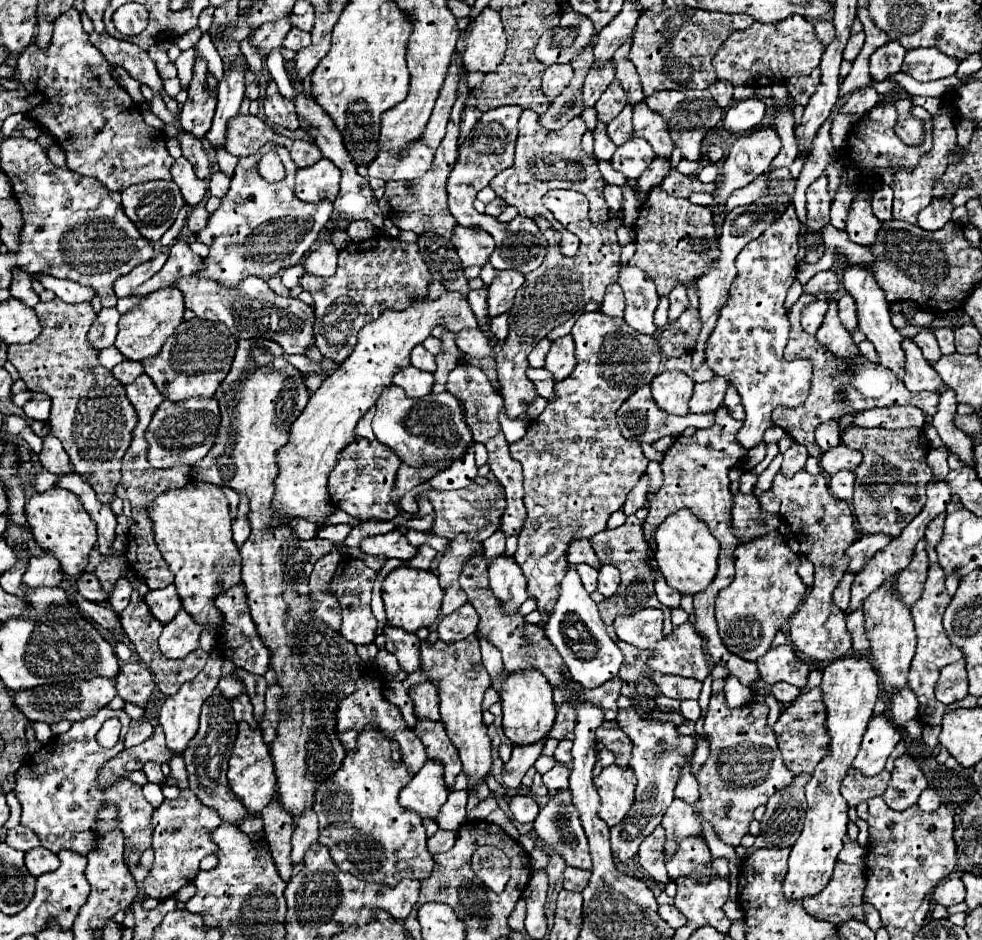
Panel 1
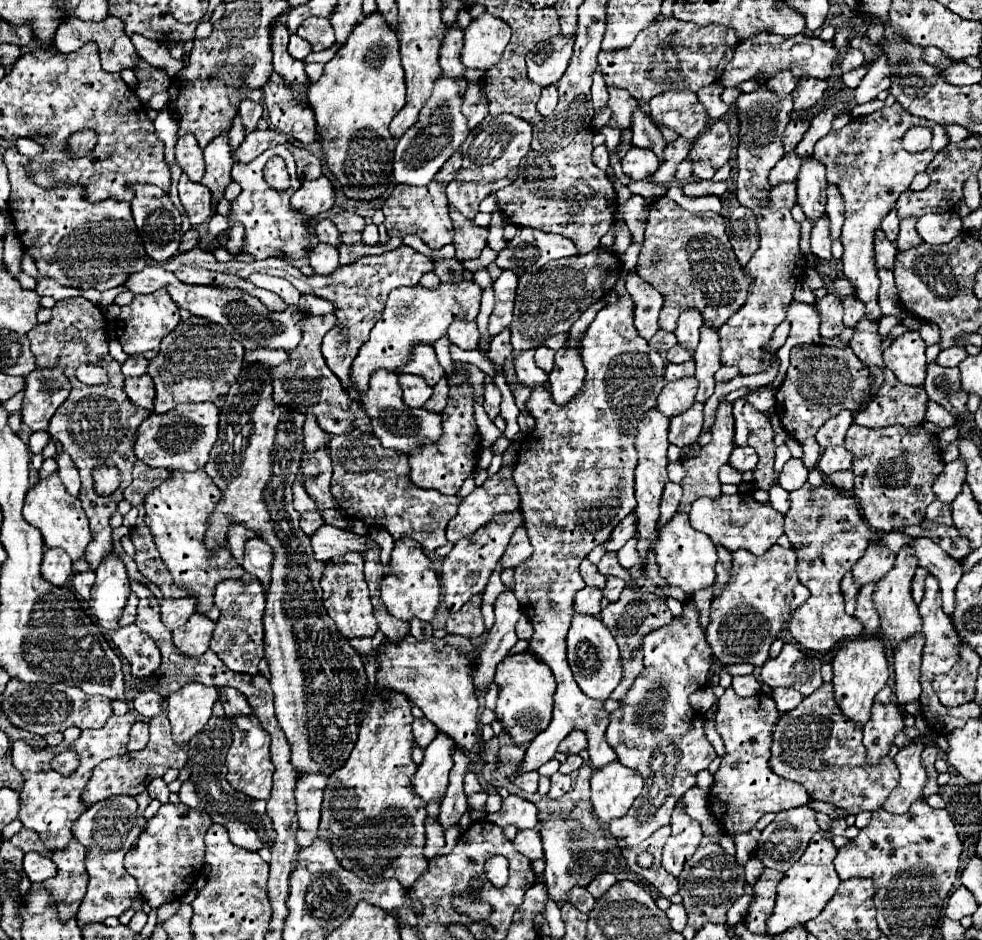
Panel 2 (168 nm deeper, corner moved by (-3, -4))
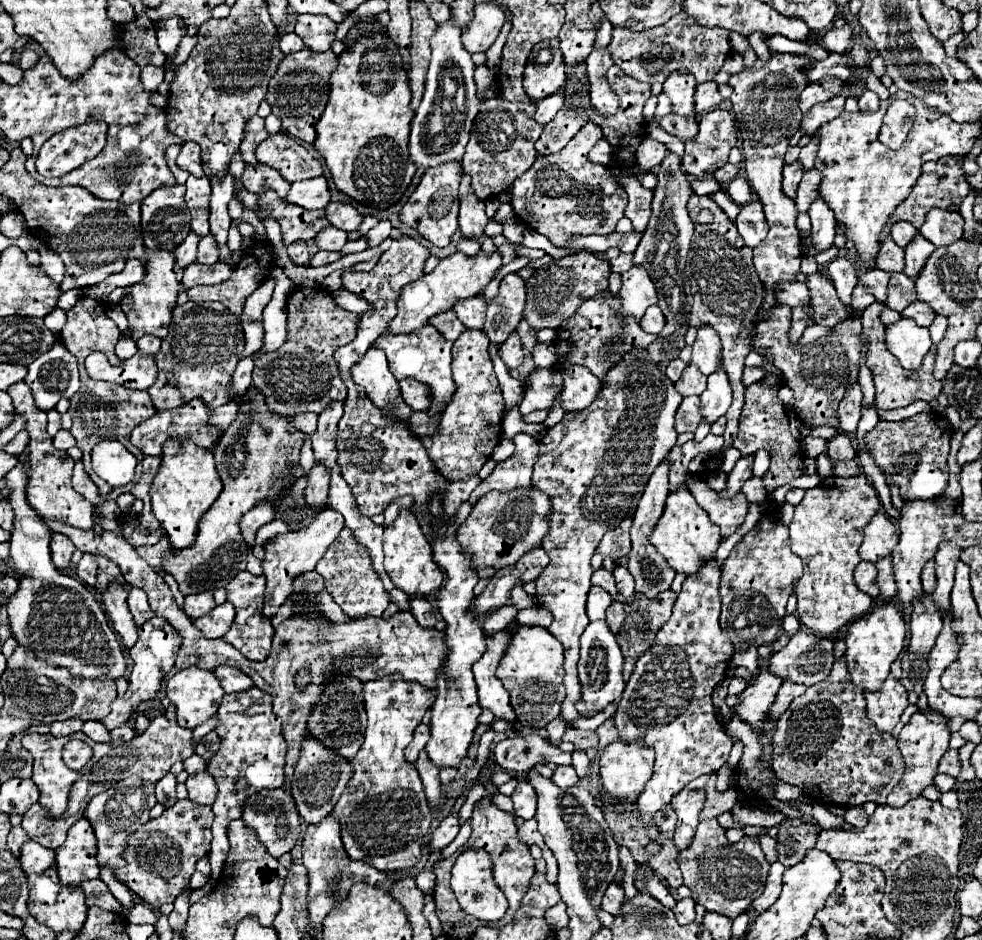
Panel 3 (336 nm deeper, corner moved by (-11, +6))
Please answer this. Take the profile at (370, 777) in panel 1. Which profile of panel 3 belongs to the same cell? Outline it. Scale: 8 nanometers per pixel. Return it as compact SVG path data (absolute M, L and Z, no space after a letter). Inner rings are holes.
M384 676L364 684L368 714L364 744L350 760L354 772L332 810L332 816L342 826L346 854L352 860L366 862L384 872L406 872L420 862L432 812L426 804L418 770L406 760L404 748L434 700L434 692L426 692L418 682L404 682L400 676Z

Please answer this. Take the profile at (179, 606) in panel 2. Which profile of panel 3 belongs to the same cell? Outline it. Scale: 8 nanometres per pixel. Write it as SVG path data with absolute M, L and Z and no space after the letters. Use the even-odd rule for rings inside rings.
M198 592L198 594L190 594L190 596L186 596L182 610L194 620L194 618L204 616L206 612L210 612L214 606L216 606L216 604L214 604L214 596L212 596L212 592Z

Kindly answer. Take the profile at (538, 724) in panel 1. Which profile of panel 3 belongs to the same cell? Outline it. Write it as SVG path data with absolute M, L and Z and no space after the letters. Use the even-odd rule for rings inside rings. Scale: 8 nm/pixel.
M518 626L502 664L498 666L498 678L510 692L510 706L514 708L516 720L528 728L546 728L558 712L564 700L564 656L562 644L546 628L540 626Z

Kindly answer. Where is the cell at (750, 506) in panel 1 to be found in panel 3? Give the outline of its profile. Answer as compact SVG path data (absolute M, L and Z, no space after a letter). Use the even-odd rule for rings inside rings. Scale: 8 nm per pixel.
M688 474L688 490L694 494L696 502L708 512L710 520L720 526L722 538L732 536L742 524L748 514L748 500L742 492L738 492L734 498L726 498L712 488L706 486L706 482L696 480Z

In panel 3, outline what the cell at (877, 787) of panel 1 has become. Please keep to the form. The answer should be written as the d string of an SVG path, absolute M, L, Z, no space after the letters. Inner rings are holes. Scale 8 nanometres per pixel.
M844 660L834 662L828 680L810 686L788 706L776 722L772 746L776 776L798 786L812 802L826 806L860 806L868 800L886 804L886 796L904 774L904 758L896 740L870 724L864 692L852 690Z

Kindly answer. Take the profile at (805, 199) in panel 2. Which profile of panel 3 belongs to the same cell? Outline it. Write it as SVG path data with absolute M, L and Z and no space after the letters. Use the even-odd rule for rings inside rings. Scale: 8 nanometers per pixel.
M818 196L808 210L810 218L812 218L812 242L816 246L816 250L826 250L834 244L834 236L836 236L836 218L834 212L830 210L830 206L826 204L826 200L822 196Z

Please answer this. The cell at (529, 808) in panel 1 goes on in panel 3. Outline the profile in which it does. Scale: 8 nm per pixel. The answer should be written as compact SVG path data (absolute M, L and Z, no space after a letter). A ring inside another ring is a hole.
M520 780L514 794L512 794L512 802L514 802L514 814L524 818L524 820L530 820L534 818L536 814L536 792L532 788L530 782L524 782Z

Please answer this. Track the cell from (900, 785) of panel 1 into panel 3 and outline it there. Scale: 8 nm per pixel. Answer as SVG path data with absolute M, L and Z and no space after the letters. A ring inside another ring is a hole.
M934 710L916 712L910 718L910 722L902 728L902 732L898 736L898 746L904 756L904 762L906 762L906 772L904 772L900 784L888 796L890 806L898 808L898 806L918 798L922 794L922 790L934 782L934 776L938 774L938 762L940 762L942 754L948 750L948 740L950 740L950 732L946 728L946 718L936 714Z

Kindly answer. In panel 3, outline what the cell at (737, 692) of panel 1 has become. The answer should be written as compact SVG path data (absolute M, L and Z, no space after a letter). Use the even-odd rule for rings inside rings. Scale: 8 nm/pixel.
M750 648L750 650L746 650L746 652L736 652L736 654L732 656L732 664L734 664L734 666L742 666L742 668L746 668L752 676L756 676L756 674L760 672L760 668L758 668L758 652L756 652L756 648Z

